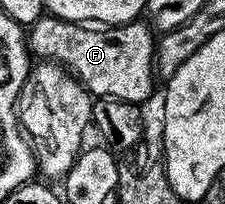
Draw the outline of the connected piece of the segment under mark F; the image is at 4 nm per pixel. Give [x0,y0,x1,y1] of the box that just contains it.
[27,16,155,104]

